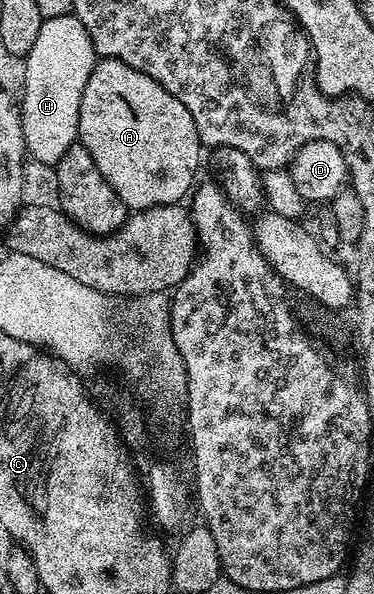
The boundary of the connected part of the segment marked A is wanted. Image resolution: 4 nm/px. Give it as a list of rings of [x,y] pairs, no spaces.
[[[98,59],[91,70],[79,105],[77,139],[87,154],[91,154],[91,162],[99,166],[99,174],[107,178],[107,186],[111,186],[111,190],[115,190],[115,194],[119,194],[125,203],[126,209],[133,212],[168,204],[180,205],[192,193],[198,179],[196,176],[201,168],[203,145],[199,130],[195,130],[195,118],[187,106],[183,106],[179,98],[167,94],[155,78],[147,78],[147,74],[118,60]]]

